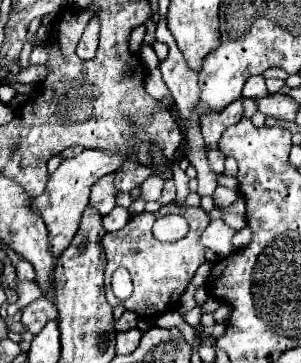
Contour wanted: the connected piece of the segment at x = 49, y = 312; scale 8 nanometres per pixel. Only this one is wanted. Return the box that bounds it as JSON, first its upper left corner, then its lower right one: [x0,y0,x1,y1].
[22,298,58,336]

